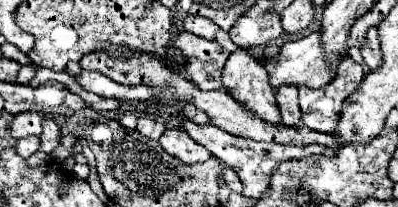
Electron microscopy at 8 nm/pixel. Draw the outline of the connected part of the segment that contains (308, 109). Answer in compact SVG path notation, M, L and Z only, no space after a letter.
M346 57L337 67L337 75L329 85L321 89L299 89L301 119L319 133L333 133L343 101L359 87L363 79L363 67Z

